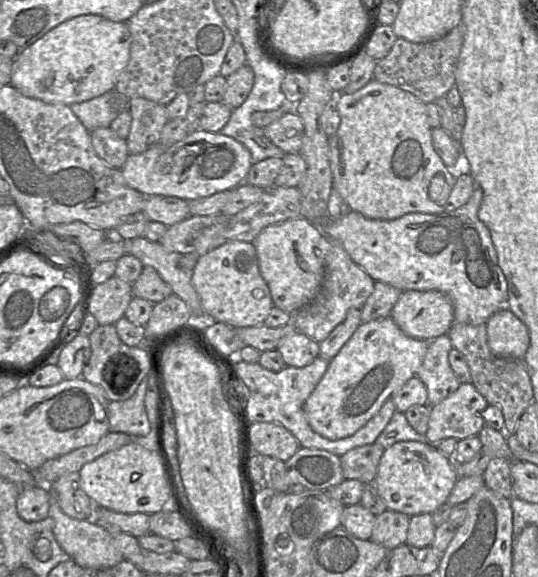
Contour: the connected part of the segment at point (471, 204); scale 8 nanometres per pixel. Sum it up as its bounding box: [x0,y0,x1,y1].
[318,187,507,325]

